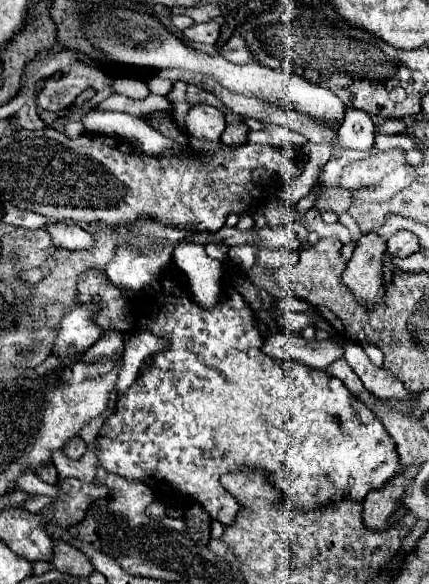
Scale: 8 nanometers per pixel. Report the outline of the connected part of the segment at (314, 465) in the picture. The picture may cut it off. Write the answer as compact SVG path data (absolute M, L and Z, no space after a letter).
M89 268L76 284L78 302L100 302L100 314L94 316L94 322L102 328L102 334L106 330L128 332L135 321L138 328L168 344L166 350L152 356L150 366L138 374L136 382L126 390L126 398L118 398L116 412L98 430L96 456L104 470L132 482L144 478L164 480L202 504L212 520L226 526L236 518L236 500L220 486L220 477L234 468L266 468L270 484L284 490L294 504L304 508L326 506L342 496L364 500L370 490L382 488L396 472L402 472L392 436L374 412L354 398L342 380L296 360L270 360L270 356L262 356L264 336L256 326L252 308L234 288L224 290L214 308L204 310L194 302L190 290L180 287L184 286L166 268L141 291L114 286L96 268Z

